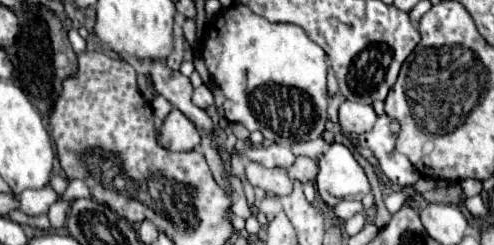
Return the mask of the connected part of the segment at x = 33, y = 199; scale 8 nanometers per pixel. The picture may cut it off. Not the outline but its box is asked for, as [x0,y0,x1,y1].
[21,188,57,216]

